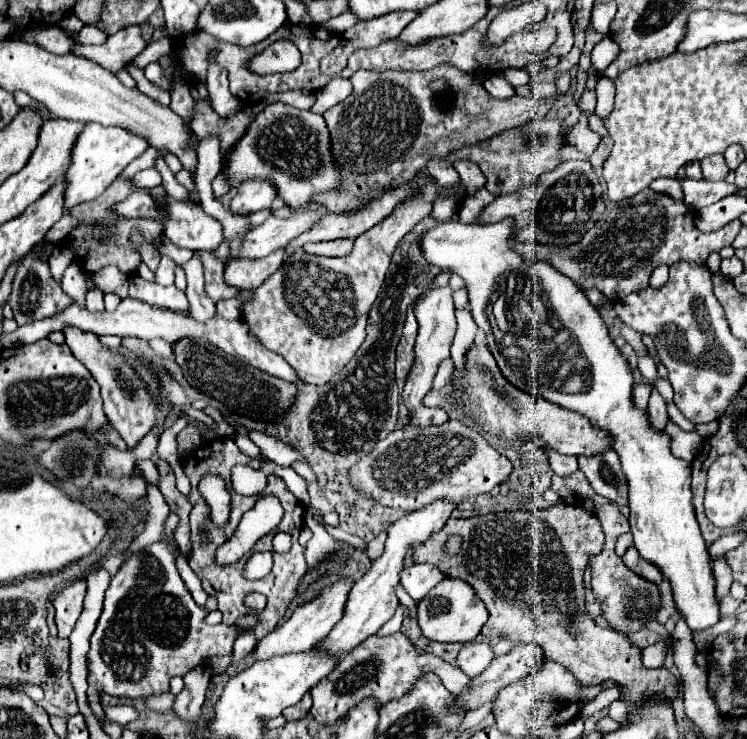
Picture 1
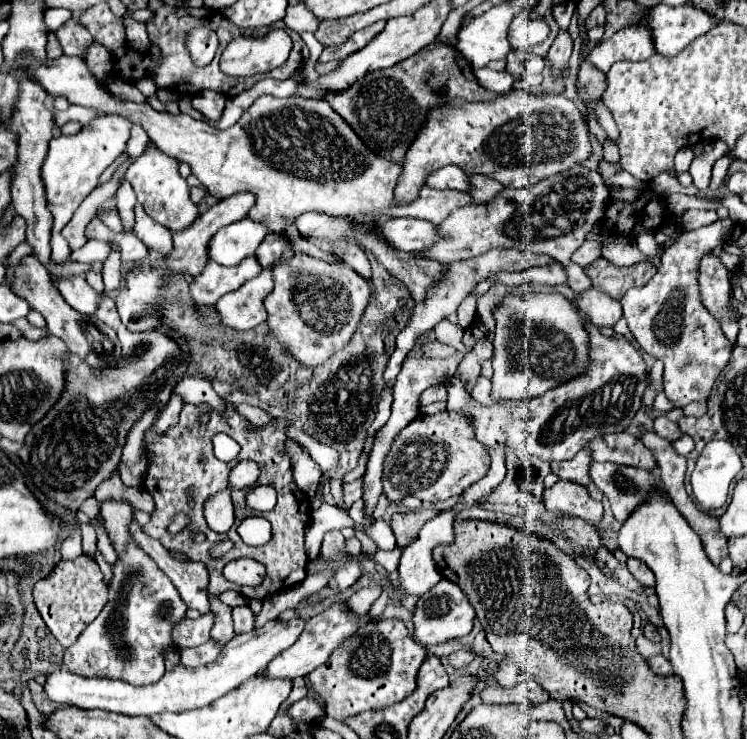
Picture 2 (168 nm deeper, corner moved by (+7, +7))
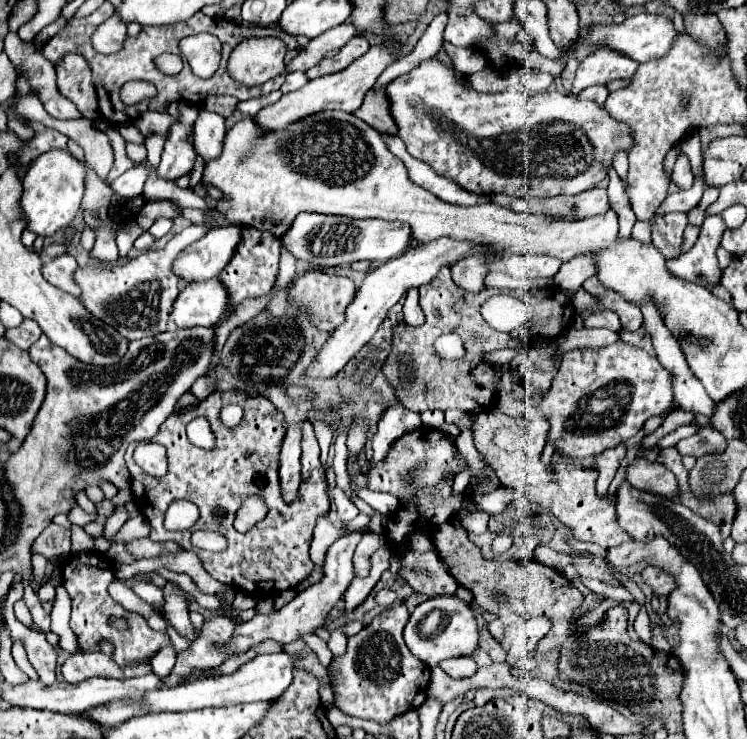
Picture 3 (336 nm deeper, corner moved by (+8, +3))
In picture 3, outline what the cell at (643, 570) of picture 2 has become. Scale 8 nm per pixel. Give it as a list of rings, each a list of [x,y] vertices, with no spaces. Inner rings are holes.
[[[646,567],[642,573],[640,573],[642,581],[660,597],[666,597],[676,583],[672,583],[672,579],[666,575],[666,573],[660,573],[656,567]]]

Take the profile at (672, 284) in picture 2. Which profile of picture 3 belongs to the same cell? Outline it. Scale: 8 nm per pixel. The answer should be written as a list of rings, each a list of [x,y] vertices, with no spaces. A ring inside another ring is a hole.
[[[668,213],[658,217],[652,225],[652,245],[664,255],[664,259],[676,259],[684,245],[684,227],[688,223],[686,213]]]

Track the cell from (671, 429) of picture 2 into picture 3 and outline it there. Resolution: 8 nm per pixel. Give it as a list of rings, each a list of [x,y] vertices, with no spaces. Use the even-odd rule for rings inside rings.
[[[704,427],[696,435],[678,441],[676,449],[680,455],[700,457],[706,453],[720,453],[726,449],[726,445],[724,445],[724,437],[720,431],[716,431],[712,427]]]

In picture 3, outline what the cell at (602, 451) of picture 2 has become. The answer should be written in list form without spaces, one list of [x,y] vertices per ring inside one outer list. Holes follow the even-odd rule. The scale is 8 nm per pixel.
[[[636,457],[628,467],[626,467],[626,479],[644,491],[652,491],[664,497],[674,497],[676,495],[676,477],[658,461],[650,461],[646,457]]]

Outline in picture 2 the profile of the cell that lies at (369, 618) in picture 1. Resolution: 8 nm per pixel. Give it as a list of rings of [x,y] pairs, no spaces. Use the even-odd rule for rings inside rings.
[[[335,603],[331,609],[327,609],[325,613],[321,613],[321,615],[315,615],[315,617],[311,617],[307,623],[305,623],[305,629],[303,629],[303,633],[301,633],[301,637],[289,647],[289,649],[285,649],[283,653],[279,653],[267,667],[265,667],[265,671],[261,671],[261,675],[265,675],[265,677],[271,677],[271,679],[295,679],[295,677],[305,677],[305,675],[309,675],[313,669],[317,669],[319,665],[323,665],[327,659],[329,659],[329,655],[331,655],[331,651],[333,649],[337,649],[347,637],[351,637],[361,625],[365,625],[365,623],[369,623],[371,619],[365,615],[365,617],[361,617],[361,619],[355,619],[349,611],[347,611],[347,607],[345,607],[345,603]]]

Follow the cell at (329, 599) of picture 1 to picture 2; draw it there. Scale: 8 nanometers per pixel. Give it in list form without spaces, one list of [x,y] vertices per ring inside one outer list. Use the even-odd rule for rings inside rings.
[[[291,619],[287,623],[265,623],[263,629],[253,629],[249,633],[233,637],[217,661],[197,667],[197,669],[185,669],[181,663],[173,671],[165,671],[165,675],[159,679],[159,683],[151,685],[131,685],[121,679],[107,679],[107,677],[81,677],[75,673],[69,673],[67,669],[59,669],[49,675],[45,681],[45,695],[49,701],[55,703],[67,703],[67,705],[77,705],[81,709],[105,709],[121,715],[155,715],[163,711],[171,713],[181,713],[187,709],[199,709],[205,707],[207,703],[223,697],[227,691],[237,689],[241,681],[257,675],[261,669],[267,667],[267,663],[277,657],[281,651],[291,647],[301,631],[303,631],[305,619]]]

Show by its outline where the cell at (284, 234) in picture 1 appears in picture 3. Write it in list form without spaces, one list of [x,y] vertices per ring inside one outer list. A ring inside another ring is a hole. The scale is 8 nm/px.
[[[228,225],[208,231],[202,239],[194,241],[176,259],[176,273],[184,281],[212,279],[230,263],[238,243],[242,241],[242,227]]]

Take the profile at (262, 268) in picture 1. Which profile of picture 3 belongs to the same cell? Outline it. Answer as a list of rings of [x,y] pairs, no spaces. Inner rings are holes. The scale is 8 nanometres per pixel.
[[[220,279],[188,283],[172,309],[172,319],[178,327],[212,327],[224,315],[230,303],[228,289]]]

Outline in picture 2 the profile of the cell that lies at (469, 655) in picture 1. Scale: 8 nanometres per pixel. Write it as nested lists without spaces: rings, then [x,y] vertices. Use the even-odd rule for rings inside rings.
[[[455,651],[455,653],[447,655],[449,665],[455,669],[465,669],[473,659],[475,659],[475,653],[471,653],[471,651]]]

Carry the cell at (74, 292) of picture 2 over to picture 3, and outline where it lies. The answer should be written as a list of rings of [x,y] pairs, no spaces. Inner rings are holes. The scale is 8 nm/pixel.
[[[60,255],[60,257],[54,257],[50,263],[44,265],[42,273],[44,273],[44,279],[48,283],[52,283],[54,287],[70,293],[72,297],[80,299],[80,287],[78,283],[74,281],[74,273],[76,273],[78,265],[76,265],[76,259],[72,255]]]

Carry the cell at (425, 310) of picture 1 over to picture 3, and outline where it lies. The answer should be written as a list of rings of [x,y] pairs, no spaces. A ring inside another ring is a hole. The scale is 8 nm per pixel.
[[[426,410],[420,414],[424,427],[439,428],[445,423],[445,415],[440,410]]]

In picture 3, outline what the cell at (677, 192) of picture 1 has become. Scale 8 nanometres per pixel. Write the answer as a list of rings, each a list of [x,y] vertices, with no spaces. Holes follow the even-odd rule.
[[[720,215],[706,217],[694,247],[688,253],[680,255],[678,259],[666,261],[668,271],[684,281],[692,281],[702,287],[720,285],[722,269],[716,259],[716,249],[720,247],[720,239],[724,231],[726,231],[726,223]]]

